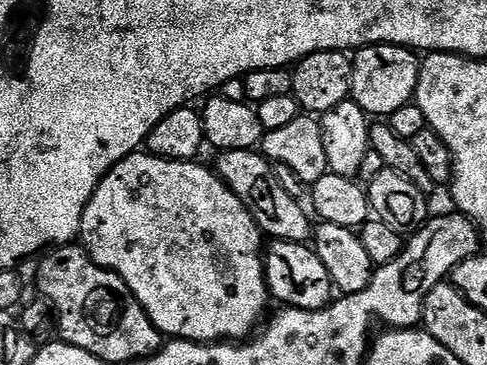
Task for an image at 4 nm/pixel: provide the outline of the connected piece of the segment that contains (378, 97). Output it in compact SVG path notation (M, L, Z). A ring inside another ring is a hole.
M374 43L354 52L351 99L371 117L390 117L401 105L412 102L417 89L420 56L409 47L392 43Z

